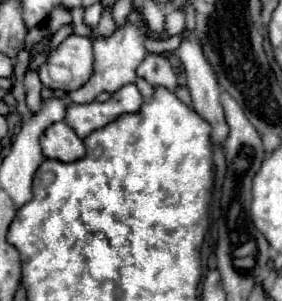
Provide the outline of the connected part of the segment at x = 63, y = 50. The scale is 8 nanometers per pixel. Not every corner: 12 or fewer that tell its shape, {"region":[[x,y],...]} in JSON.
{"region":[[70,34],[38,68],[44,88],[88,82],[92,40]]}

